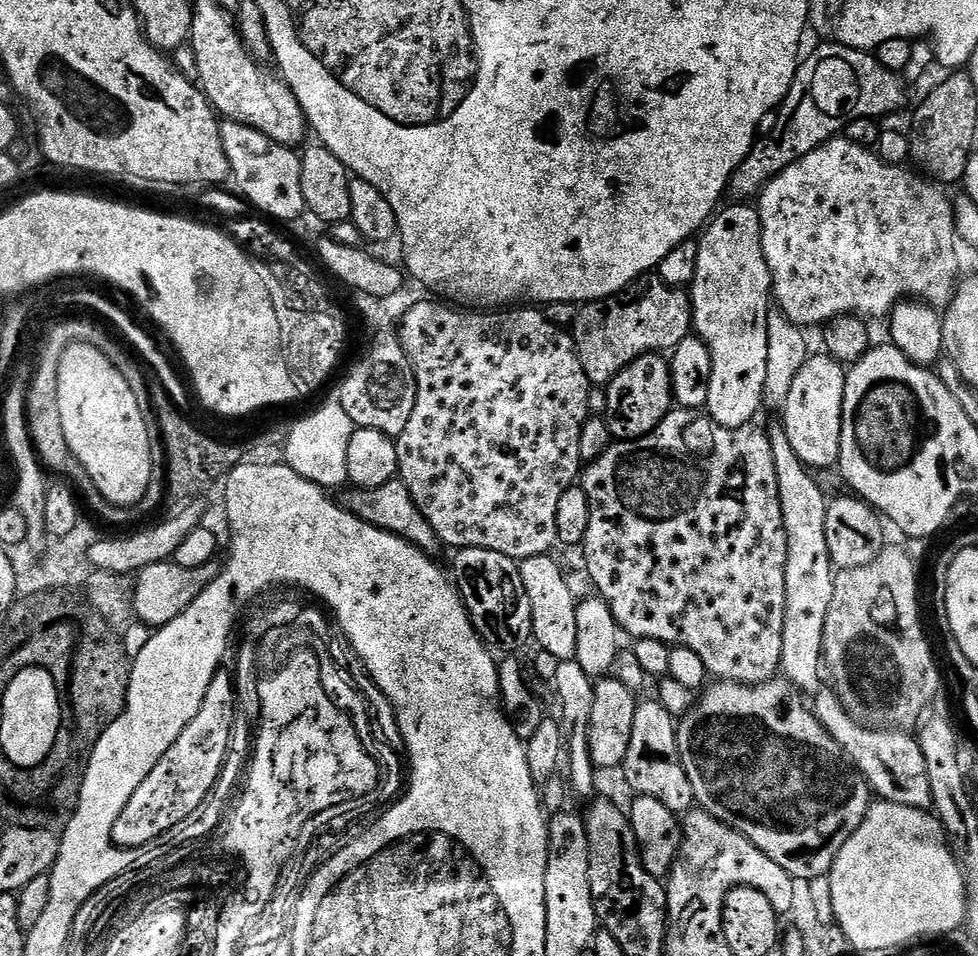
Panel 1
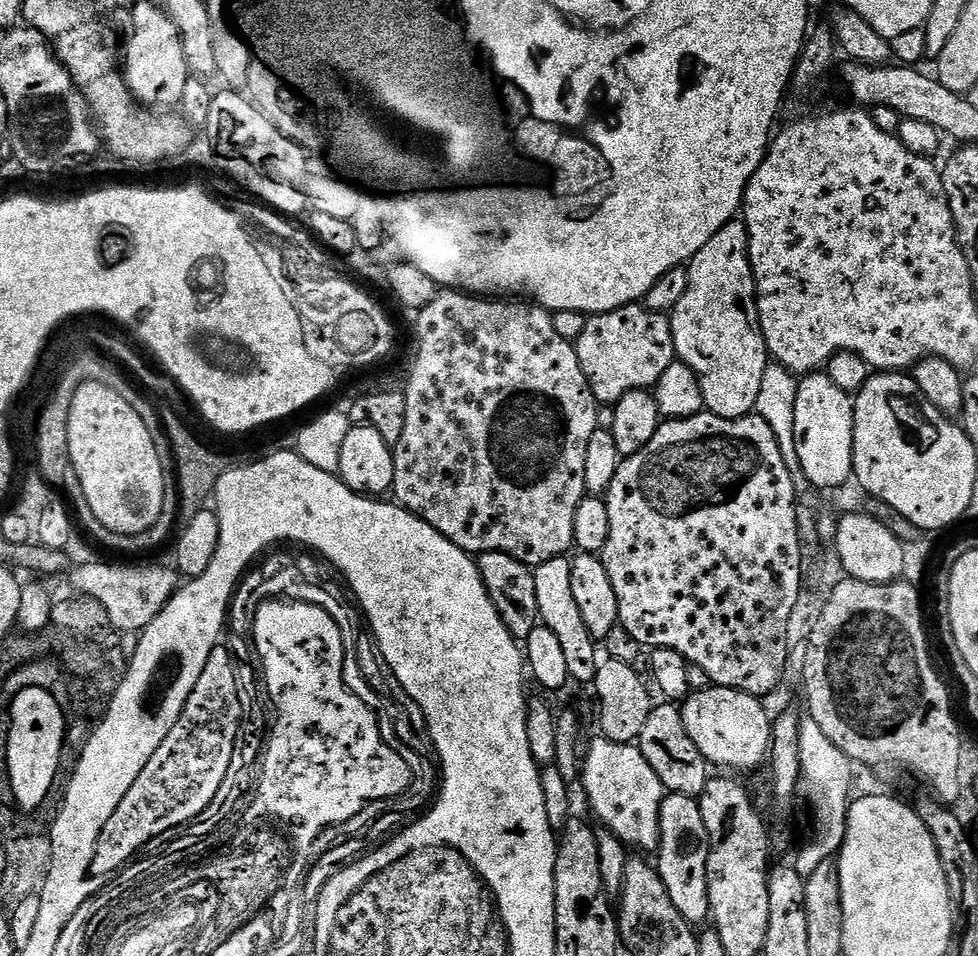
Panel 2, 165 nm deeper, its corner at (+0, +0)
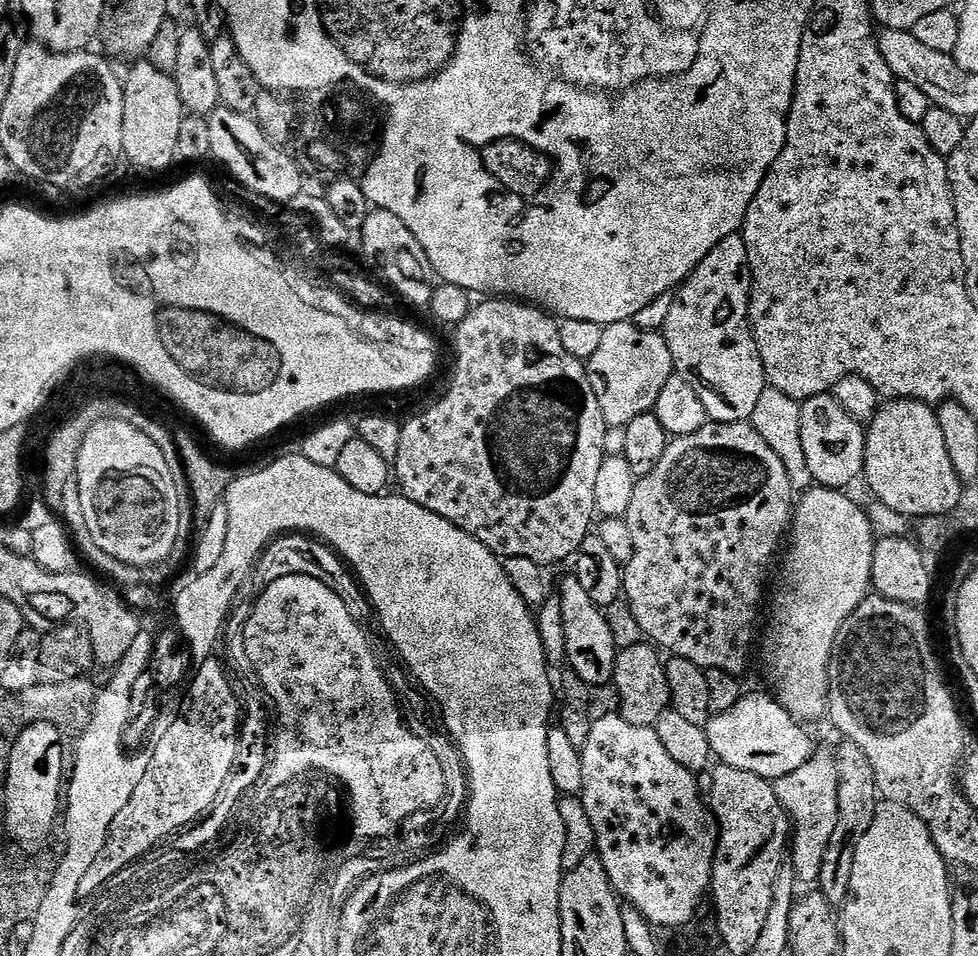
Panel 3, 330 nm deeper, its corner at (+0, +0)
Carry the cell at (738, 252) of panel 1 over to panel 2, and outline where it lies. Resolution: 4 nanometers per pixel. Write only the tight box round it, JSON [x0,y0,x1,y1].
[670,222,770,420]

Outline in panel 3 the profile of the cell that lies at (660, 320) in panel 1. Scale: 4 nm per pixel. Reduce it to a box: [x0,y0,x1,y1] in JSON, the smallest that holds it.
[586,320,674,430]

